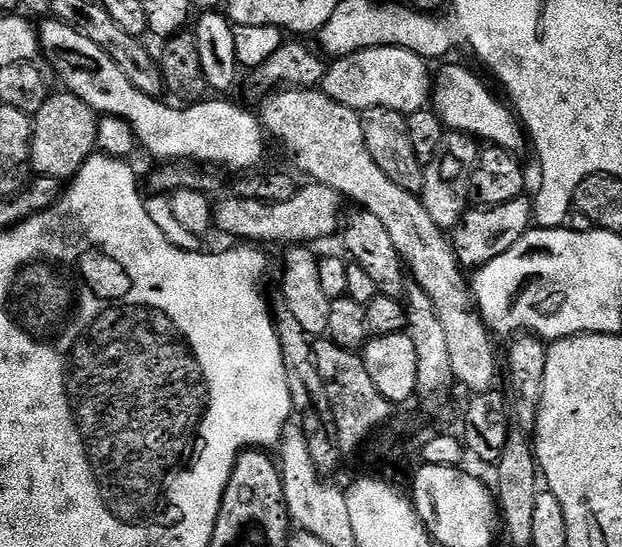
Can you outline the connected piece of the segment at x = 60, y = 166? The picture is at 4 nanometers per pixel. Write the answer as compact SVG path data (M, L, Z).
M70 93L63 95L48 94L45 105L33 117L33 145L31 146L31 170L36 176L44 175L53 177L60 181L70 181L75 178L76 173L85 165L85 161L96 154L97 151L97 129L99 119L85 101Z

